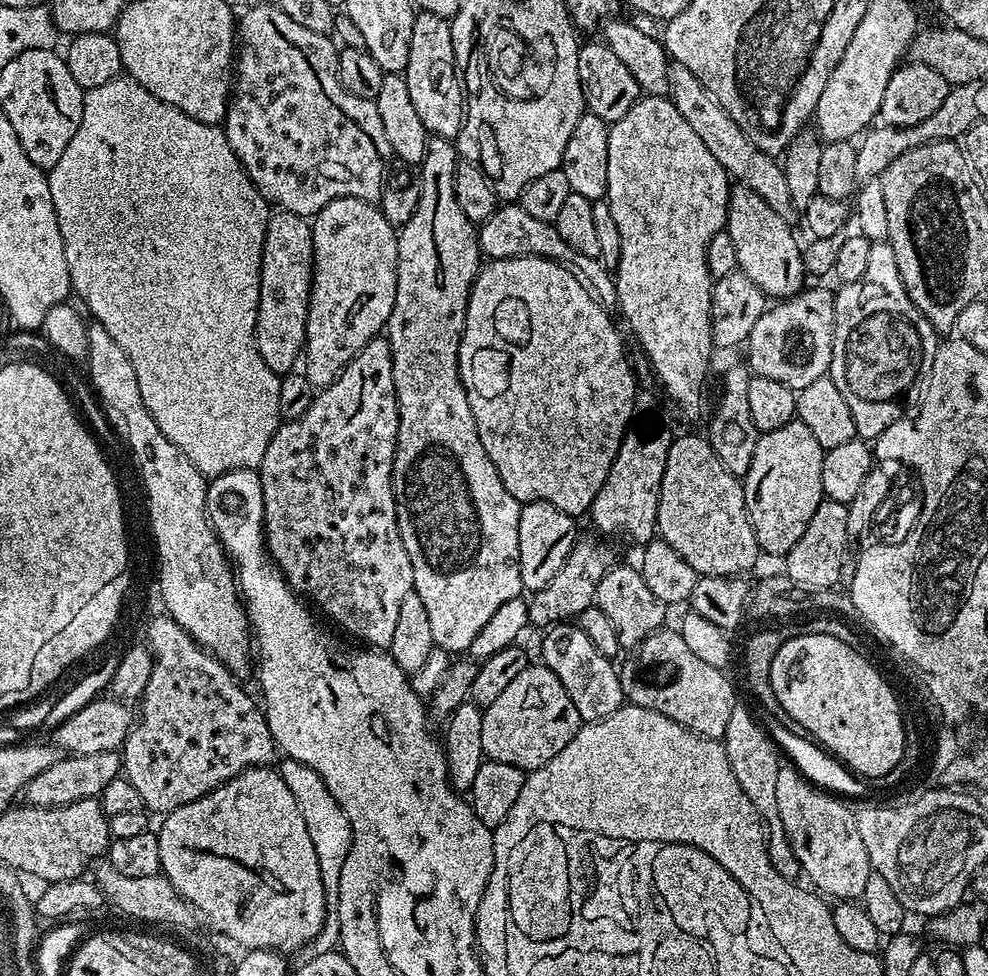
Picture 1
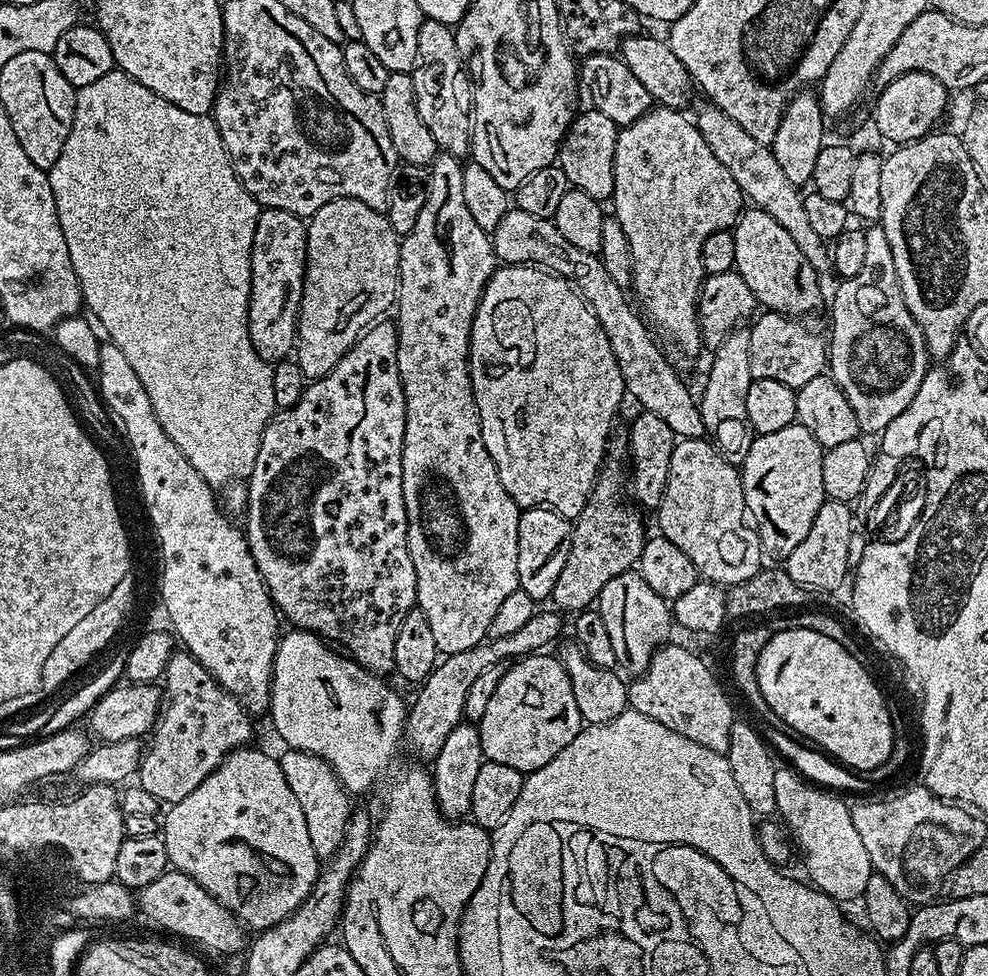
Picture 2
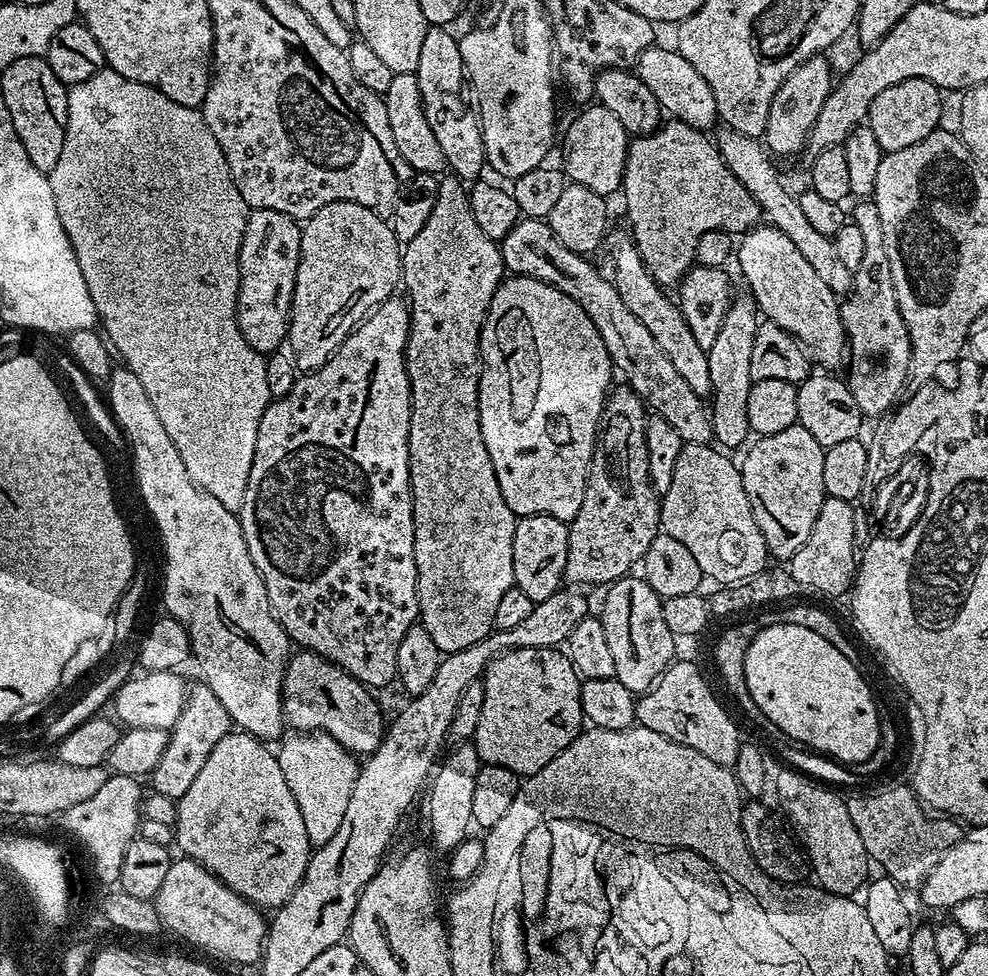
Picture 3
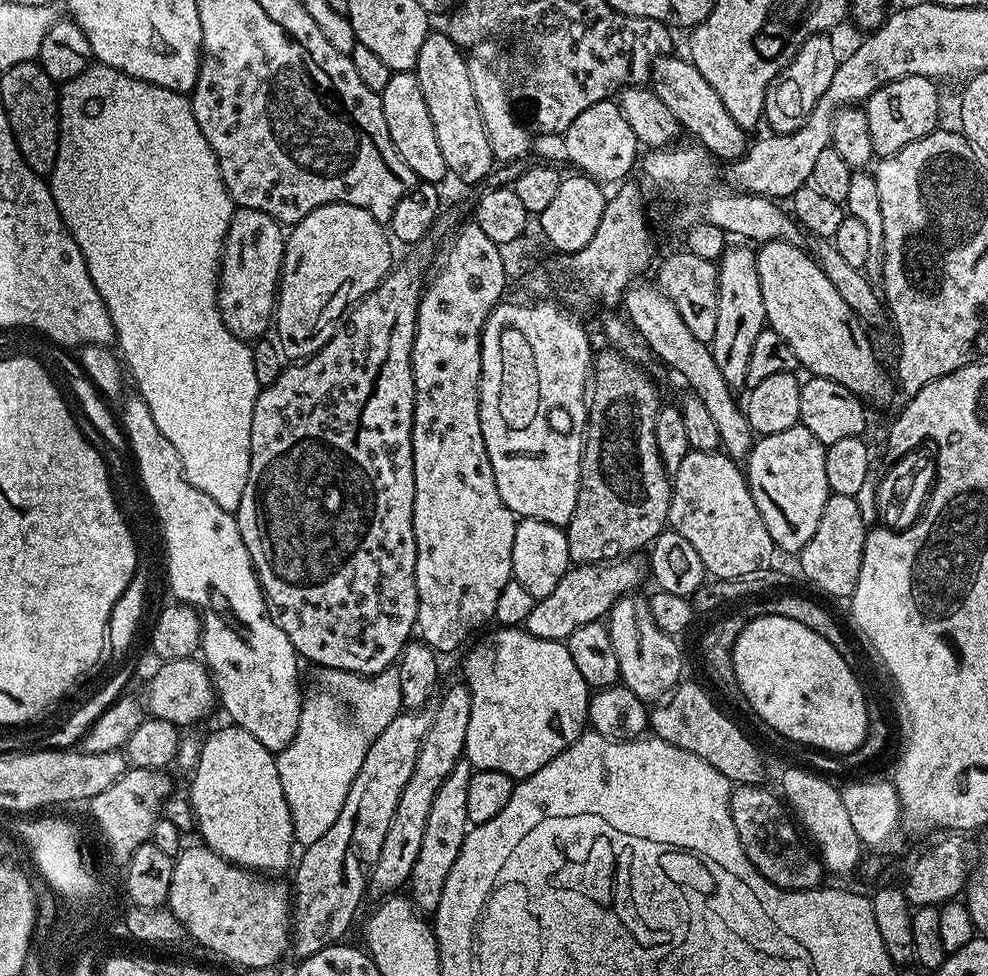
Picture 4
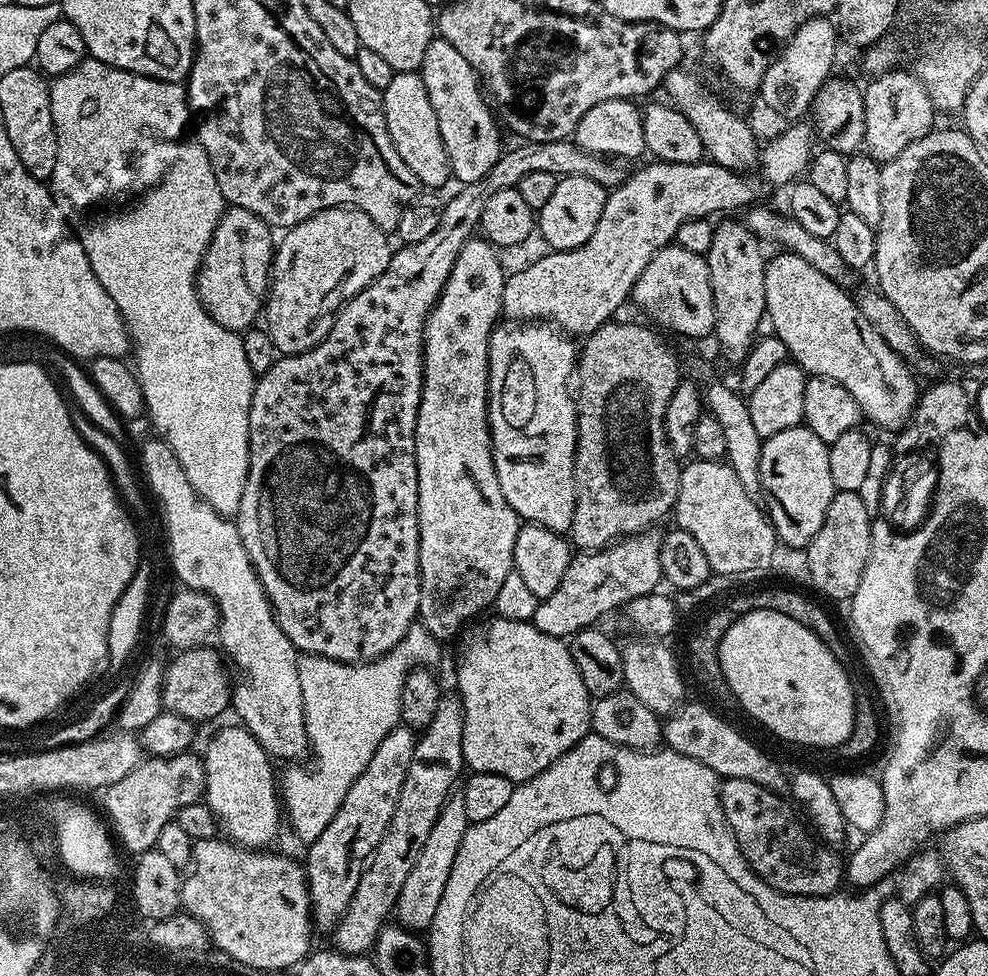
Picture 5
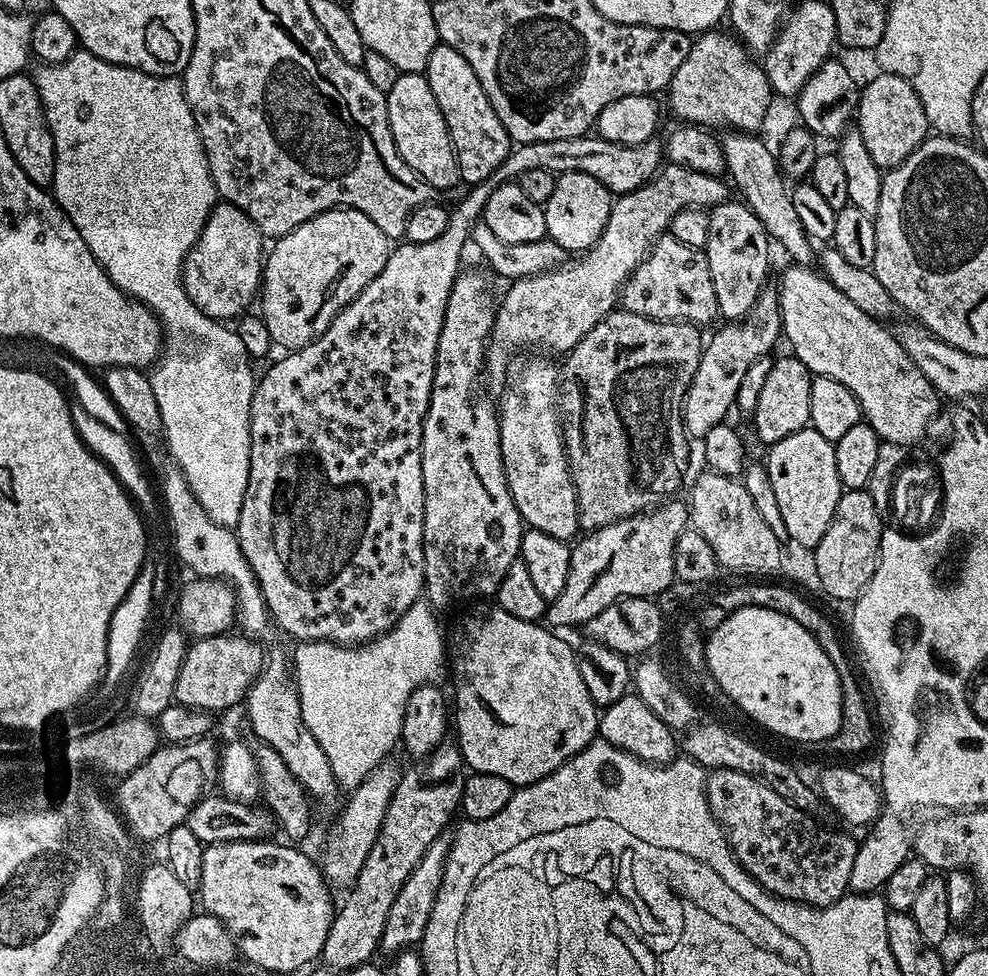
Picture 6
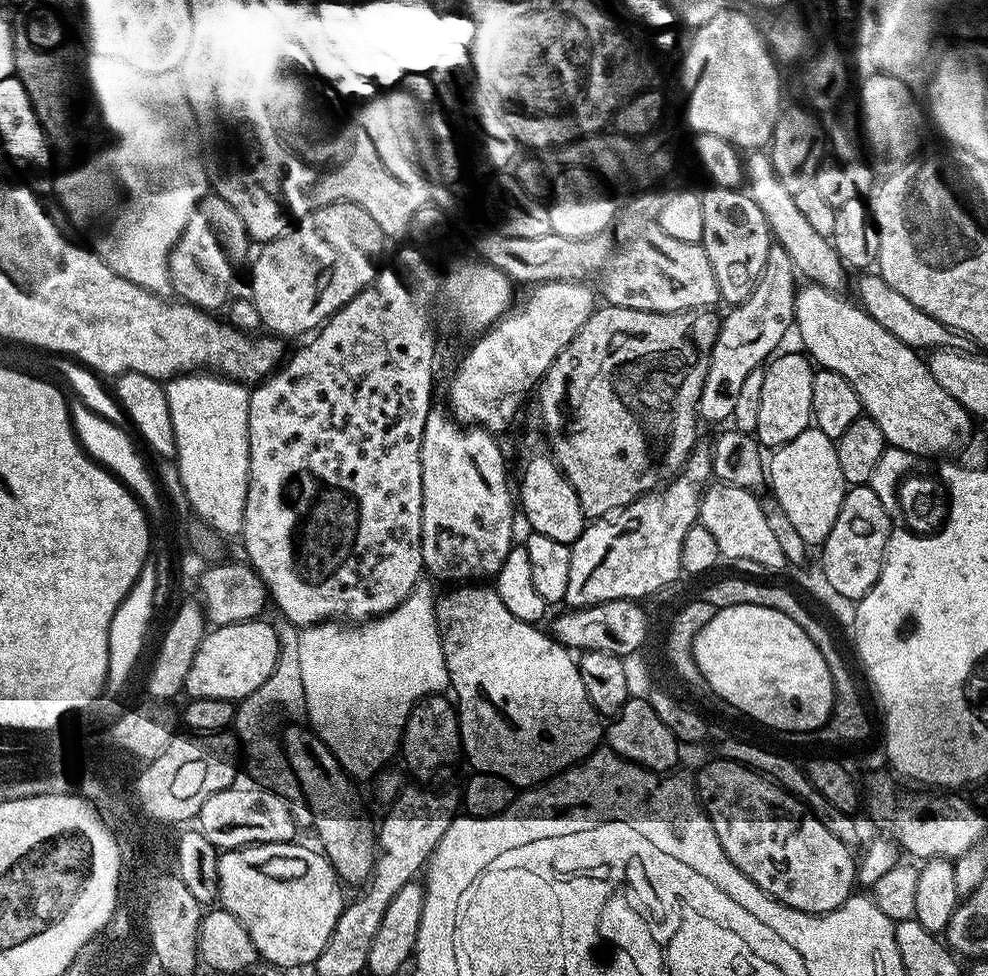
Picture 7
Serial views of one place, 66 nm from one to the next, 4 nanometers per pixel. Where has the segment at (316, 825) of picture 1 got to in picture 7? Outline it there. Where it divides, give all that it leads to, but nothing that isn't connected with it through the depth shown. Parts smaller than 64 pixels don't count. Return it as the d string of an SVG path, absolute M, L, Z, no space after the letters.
M422 578L415 590L398 607L384 616L377 616L375 620L321 622L299 629L299 667L302 669L305 687L307 723L311 731L322 742L326 742L345 772L357 781L364 780L367 776L375 777L395 752L397 755L412 709L425 696L435 696L449 687L432 587L434 584L431 579Z

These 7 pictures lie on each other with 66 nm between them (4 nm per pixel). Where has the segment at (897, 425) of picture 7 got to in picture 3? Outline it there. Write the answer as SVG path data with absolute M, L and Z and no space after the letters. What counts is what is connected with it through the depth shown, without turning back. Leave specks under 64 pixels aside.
M757 226L741 235L738 240L740 272L748 283L747 291L765 321L786 330L799 340L809 357L821 364L824 370L840 370L849 359L848 335L840 317L841 301L814 274L810 262L802 258L798 246L777 228Z

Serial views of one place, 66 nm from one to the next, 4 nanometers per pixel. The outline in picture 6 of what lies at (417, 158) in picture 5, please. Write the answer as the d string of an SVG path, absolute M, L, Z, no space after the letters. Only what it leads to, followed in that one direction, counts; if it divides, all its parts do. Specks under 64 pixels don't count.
M400 72L397 82L386 95L390 134L401 158L433 190L459 185L460 168L456 164L450 134L446 130L446 118L442 118L442 110L438 110L438 102L434 98L434 90L430 90L427 75L419 72Z

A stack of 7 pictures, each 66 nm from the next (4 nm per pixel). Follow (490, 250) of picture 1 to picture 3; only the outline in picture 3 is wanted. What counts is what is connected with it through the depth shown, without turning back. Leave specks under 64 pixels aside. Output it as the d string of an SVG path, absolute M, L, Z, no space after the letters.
M521 218L510 230L510 234L499 241L499 245L505 269L511 275L530 276L554 285L586 310L602 337L613 367L619 373L621 370L630 389L638 393L655 415L670 422L670 426L678 431L680 440L692 445L713 441L711 415L703 397L698 396L688 382L682 379L650 331L624 305L613 281L607 275L605 277L589 261L589 257L562 246L545 219Z

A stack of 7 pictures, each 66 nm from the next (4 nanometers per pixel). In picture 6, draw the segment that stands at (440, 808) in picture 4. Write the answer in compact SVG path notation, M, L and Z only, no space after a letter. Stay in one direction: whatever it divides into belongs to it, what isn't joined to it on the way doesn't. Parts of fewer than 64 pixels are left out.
M445 830L441 836L434 838L430 846L426 846L426 854L410 870L410 878L398 890L398 898L390 906L390 914L386 918L386 926L382 929L379 951L399 954L415 949L426 934L426 922L430 922L430 910L434 910L434 902L438 898L438 890L442 886L442 874L446 870L446 858L452 849L453 833Z

